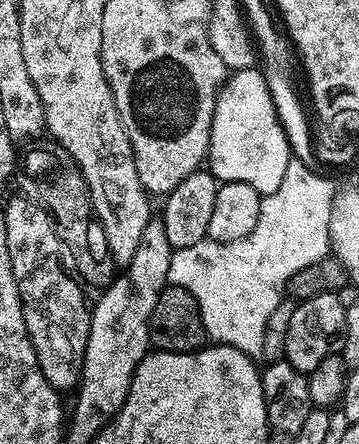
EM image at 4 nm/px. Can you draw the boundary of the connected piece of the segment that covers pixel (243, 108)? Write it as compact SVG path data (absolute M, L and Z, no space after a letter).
M261 70L233 72L223 82L214 106L208 169L222 183L252 185L252 189L263 196L276 193L280 181L284 181L284 169L288 169L291 158L289 141Z

